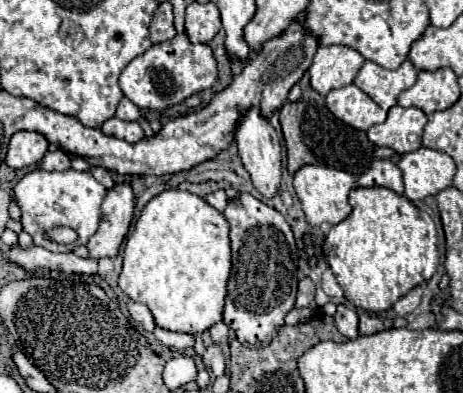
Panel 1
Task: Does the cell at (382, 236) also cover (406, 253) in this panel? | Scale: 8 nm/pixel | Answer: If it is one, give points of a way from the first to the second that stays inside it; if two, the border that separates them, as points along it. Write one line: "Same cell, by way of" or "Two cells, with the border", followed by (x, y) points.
Same cell, by way of (379, 262)

